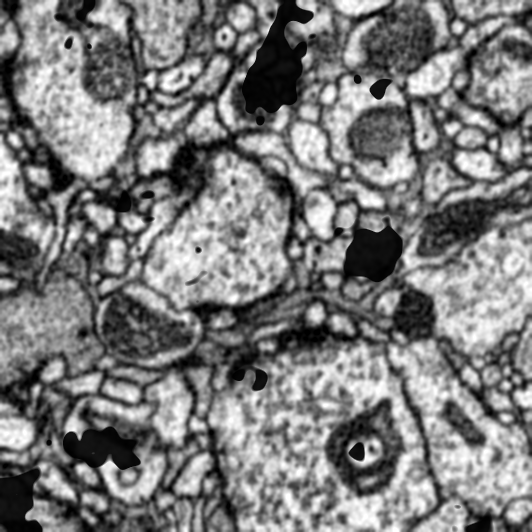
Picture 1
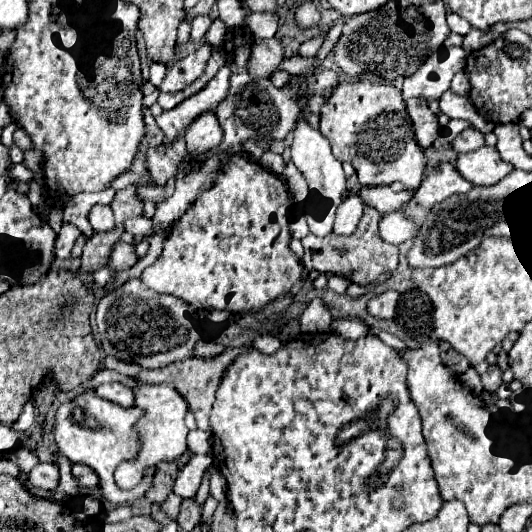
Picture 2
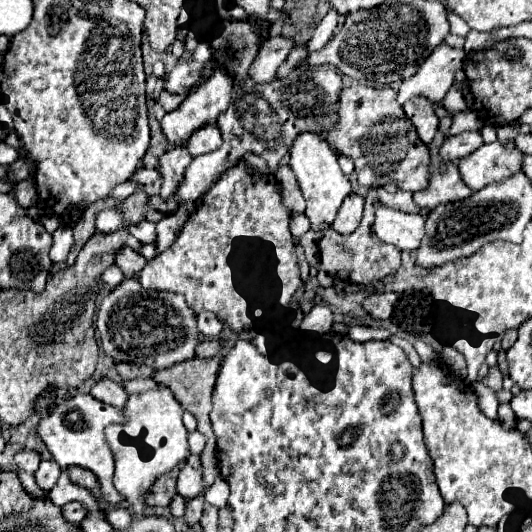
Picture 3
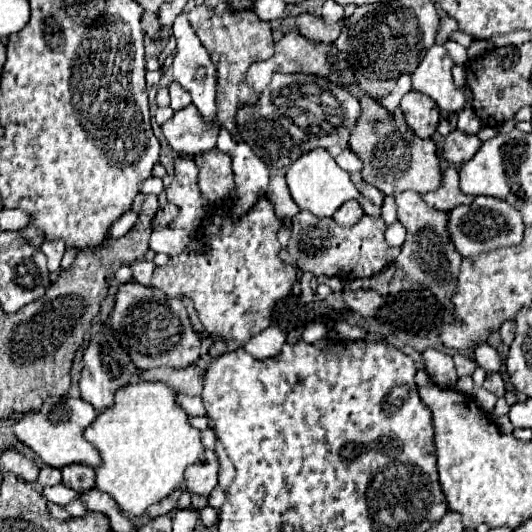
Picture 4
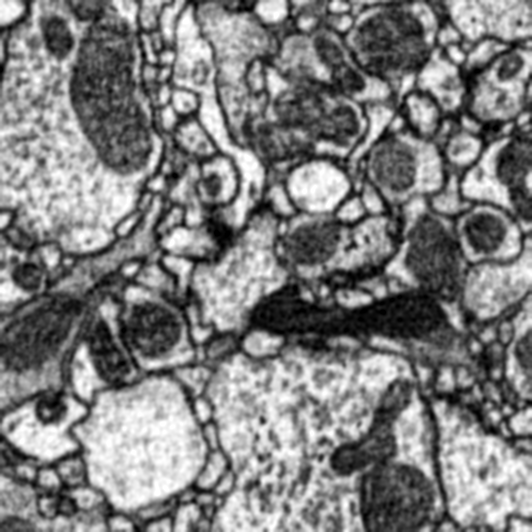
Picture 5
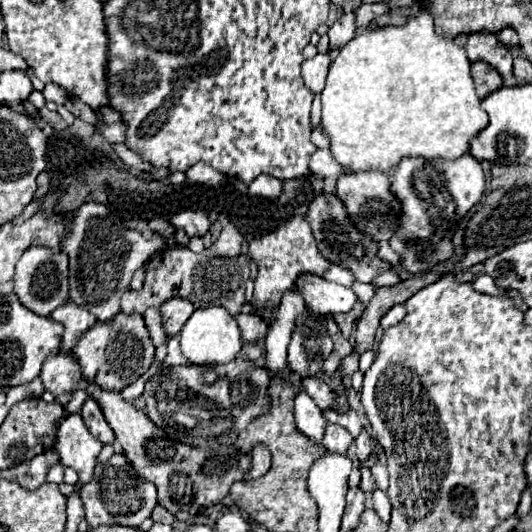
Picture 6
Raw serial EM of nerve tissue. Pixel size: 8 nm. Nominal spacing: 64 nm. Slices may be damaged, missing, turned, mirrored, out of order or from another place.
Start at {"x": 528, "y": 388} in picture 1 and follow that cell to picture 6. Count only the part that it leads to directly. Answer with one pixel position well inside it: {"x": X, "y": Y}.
{"x": 14, "y": 87}

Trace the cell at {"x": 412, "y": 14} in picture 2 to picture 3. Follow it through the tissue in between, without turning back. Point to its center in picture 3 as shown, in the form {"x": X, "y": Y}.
{"x": 386, "y": 44}

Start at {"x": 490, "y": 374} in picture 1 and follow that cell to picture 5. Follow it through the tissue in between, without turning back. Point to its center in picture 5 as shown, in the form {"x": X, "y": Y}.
{"x": 492, "y": 391}

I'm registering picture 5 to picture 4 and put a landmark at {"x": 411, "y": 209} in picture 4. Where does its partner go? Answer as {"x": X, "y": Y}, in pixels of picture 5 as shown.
{"x": 412, "y": 211}

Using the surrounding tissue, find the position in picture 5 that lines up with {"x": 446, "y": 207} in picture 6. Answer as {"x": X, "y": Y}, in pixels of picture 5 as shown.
{"x": 96, "y": 346}

